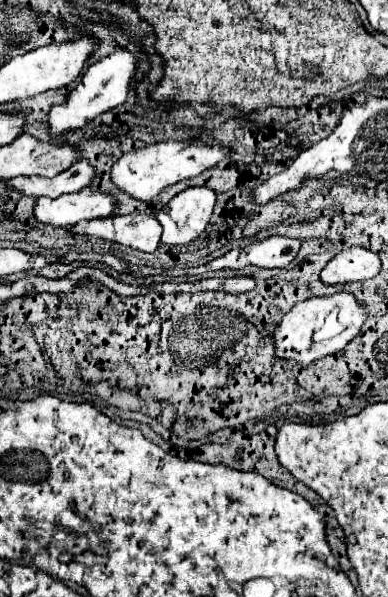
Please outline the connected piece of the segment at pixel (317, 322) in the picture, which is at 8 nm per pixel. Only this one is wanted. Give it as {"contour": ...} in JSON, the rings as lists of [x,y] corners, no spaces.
{"contour":[[[333,293],[301,301],[289,313],[285,313],[285,317],[281,319],[281,323],[273,333],[277,357],[309,365],[311,361],[317,361],[325,355],[333,355],[359,335],[367,315],[369,315],[367,307],[353,293]]]}

